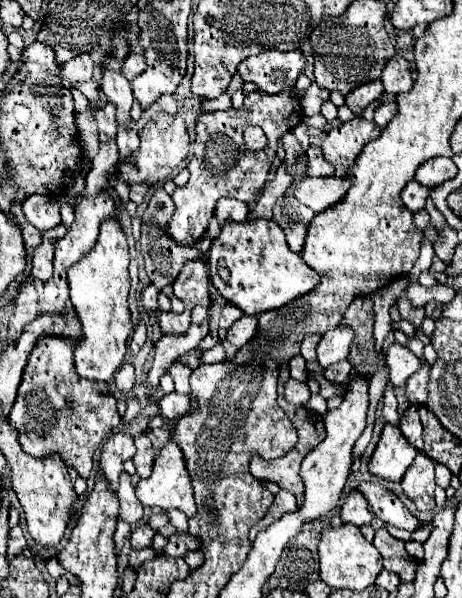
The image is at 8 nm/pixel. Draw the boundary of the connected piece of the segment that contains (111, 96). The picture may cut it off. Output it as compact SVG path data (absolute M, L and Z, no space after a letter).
M107 63L107 71L103 71L101 91L107 95L107 101L115 105L117 125L125 129L135 129L137 123L131 119L131 105L133 105L133 91L131 83L121 75L121 63Z

